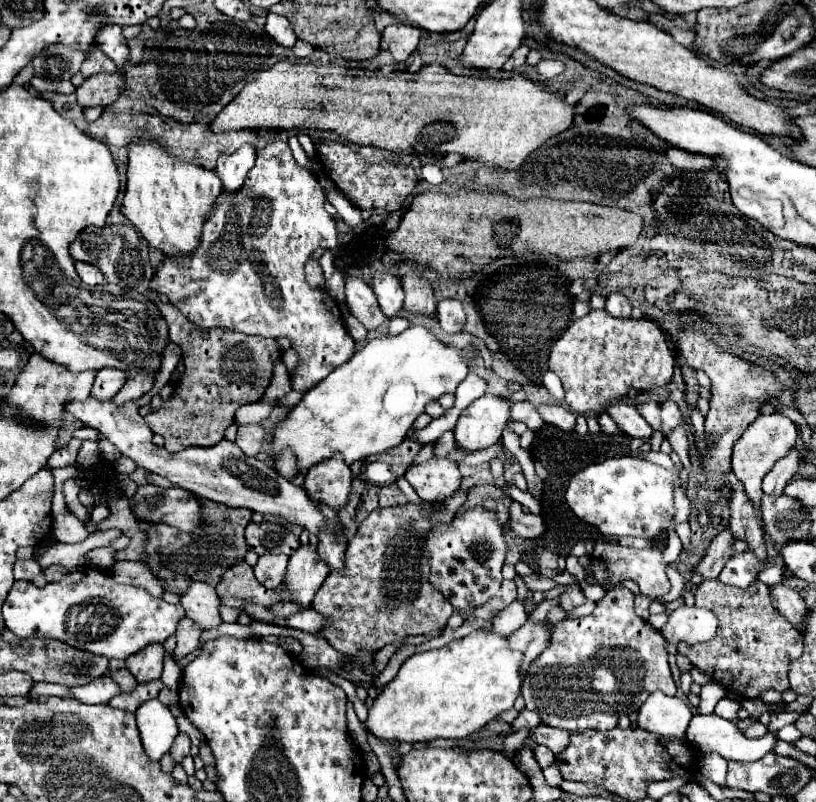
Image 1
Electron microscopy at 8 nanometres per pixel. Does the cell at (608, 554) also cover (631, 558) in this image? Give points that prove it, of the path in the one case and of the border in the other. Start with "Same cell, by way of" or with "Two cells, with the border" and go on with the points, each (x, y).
Same cell, by way of (630, 557)

